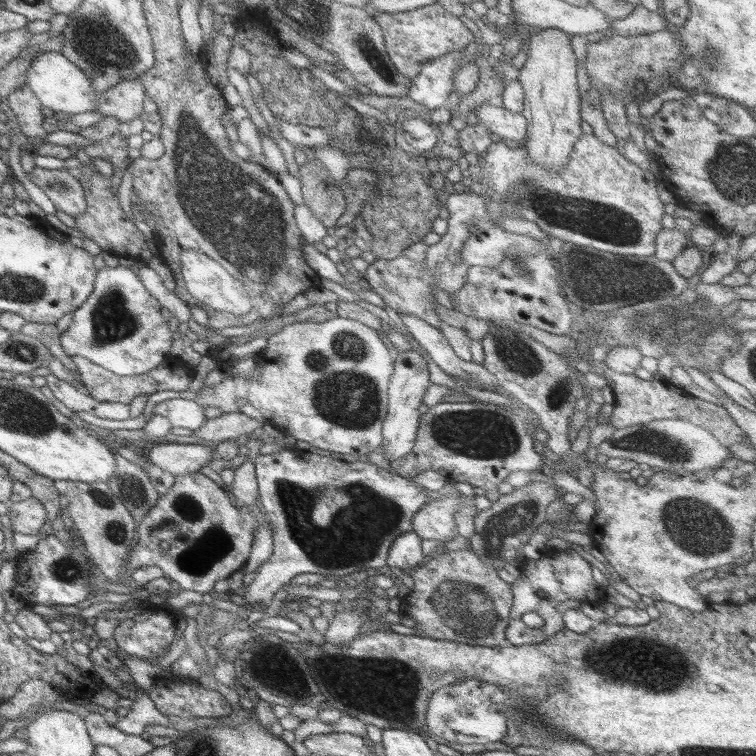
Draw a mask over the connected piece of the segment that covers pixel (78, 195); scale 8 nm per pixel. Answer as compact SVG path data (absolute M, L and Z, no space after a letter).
M35 167L32 172L26 173L26 175L45 192L60 212L71 217L85 212L87 207L85 188L65 169L44 170Z

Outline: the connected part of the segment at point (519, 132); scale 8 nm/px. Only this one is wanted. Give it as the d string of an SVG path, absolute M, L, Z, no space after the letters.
M490 104L480 105L474 111L478 124L486 126L486 130L500 136L502 142L515 146L525 145L527 122L521 113L510 112Z

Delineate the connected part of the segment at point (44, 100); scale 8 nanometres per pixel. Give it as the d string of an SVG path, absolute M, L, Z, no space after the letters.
M60 51L39 52L31 58L25 85L32 90L40 104L54 113L62 112L70 117L87 112L96 112L98 94L94 91L90 78L68 60Z

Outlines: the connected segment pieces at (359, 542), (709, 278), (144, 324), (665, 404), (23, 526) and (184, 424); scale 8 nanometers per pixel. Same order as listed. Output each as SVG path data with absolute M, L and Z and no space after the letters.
M282 448L278 452L258 455L254 460L254 464L260 504L262 504L262 508L266 510L266 514L268 514L268 518L270 522L272 522L274 528L272 556L256 570L254 581L247 586L246 595L244 597L245 605L239 606L248 613L251 612L250 608L253 604L270 605L276 592L300 574L322 574L322 576L326 576L326 579L328 579L334 576L343 578L345 575L364 570L370 572L376 569L387 570L387 558L391 543L401 534L411 531L411 520L413 516L420 510L420 507L423 507L430 499L419 484L400 476L398 473L392 473L392 471L382 469L370 461L361 462L354 458L334 459L330 456L322 456L308 451Z
M725 233L714 261L700 275L701 282L718 284L724 276L728 276L732 271L737 270L737 256L742 242L743 238L740 236Z
M122 265L97 269L92 292L72 314L72 323L60 335L64 352L69 357L83 356L93 364L117 376L138 376L162 364L172 348L173 332L160 313L161 304L144 288L139 276Z
M602 362L597 363L602 369L604 378L612 380L612 389L615 395L614 409L609 416L610 426L616 429L625 428L637 424L646 424L655 420L678 419L694 423L696 426L710 431L710 434L722 444L732 446L739 442L751 442L742 432L742 429L734 422L723 406L718 406L709 401L698 399L678 385L668 385L662 381L647 381L634 375L625 375L612 372Z
M32 497L10 503L7 515L11 524L10 531L26 535L38 534L47 519L43 504Z
M172 398L155 405L153 414L165 416L172 427L188 428L188 430L195 431L207 419L204 414L205 410L196 401Z

